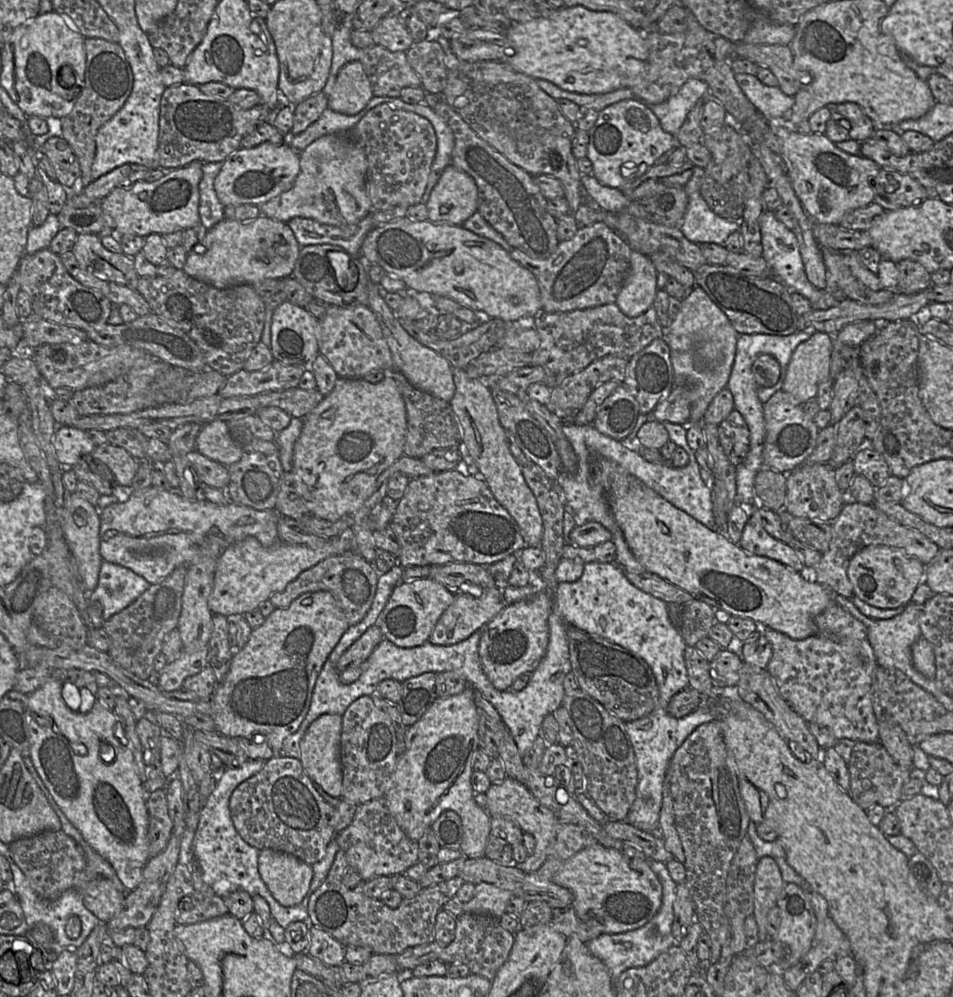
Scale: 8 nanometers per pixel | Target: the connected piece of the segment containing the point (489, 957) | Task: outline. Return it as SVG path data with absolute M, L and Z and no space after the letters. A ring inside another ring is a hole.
M463 912L456 917L455 937L446 947L441 947L436 941L429 944L407 948L401 954L395 955L399 969L412 970L430 961L440 960L446 964L460 962L466 965L471 974L483 976L492 981L499 969L506 962L513 946L515 934L504 929L499 919L487 915Z

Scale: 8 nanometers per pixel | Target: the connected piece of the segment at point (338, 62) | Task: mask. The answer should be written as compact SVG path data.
M339 24L332 34L332 60L323 93L329 96L334 88L337 74L341 67L348 62L361 60L364 50L355 47L351 42L350 24Z

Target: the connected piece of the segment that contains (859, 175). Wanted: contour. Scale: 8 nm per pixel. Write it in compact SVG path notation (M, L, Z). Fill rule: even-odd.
M782 122L774 129L780 139L781 158L793 190L812 221L839 225L846 212L875 203L874 180L881 168L875 161L839 149L825 134L812 132L803 135Z

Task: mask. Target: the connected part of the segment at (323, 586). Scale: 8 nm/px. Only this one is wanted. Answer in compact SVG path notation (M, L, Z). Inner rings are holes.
M354 551L328 557L313 567L304 570L291 581L283 591L273 594L269 600L275 608L287 608L293 600L303 593L328 591L344 612L350 626L363 620L373 603L378 584L379 572L372 563L367 562Z

